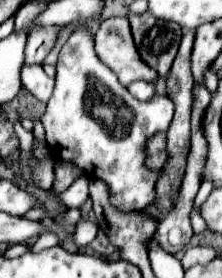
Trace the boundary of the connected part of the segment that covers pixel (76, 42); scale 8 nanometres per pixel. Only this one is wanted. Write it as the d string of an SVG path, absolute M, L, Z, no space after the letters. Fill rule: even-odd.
M79 27L69 41L63 45L57 63L57 81L53 95L47 103L47 111L41 117L45 127L45 139L51 151L57 153L57 159L73 161L77 167L87 171L91 177L97 177L107 183L111 201L121 211L145 209L157 201L157 181L161 177L161 169L149 169L145 165L145 143L149 137L157 133L167 133L173 121L173 101L167 95L155 95L151 101L137 101L117 79L117 75L99 61L93 49L93 35L87 27Z

